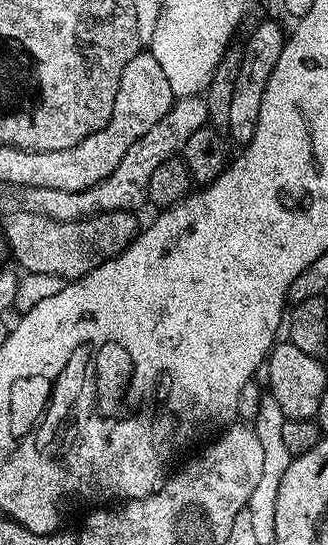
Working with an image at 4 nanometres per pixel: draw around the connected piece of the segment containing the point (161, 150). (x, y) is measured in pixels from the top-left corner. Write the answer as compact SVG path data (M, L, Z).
M202 97L180 98L171 105L171 110L141 140L137 140L125 152L121 164L109 172L105 180L93 184L79 192L57 192L57 188L28 189L26 209L35 211L36 214L44 214L50 218L56 218L62 222L72 222L78 218L92 218L95 214L104 214L114 210L138 211L142 202L148 201L147 189L149 180L153 180L153 172L176 152L182 151L185 140L197 132L197 128L208 125L207 104Z

